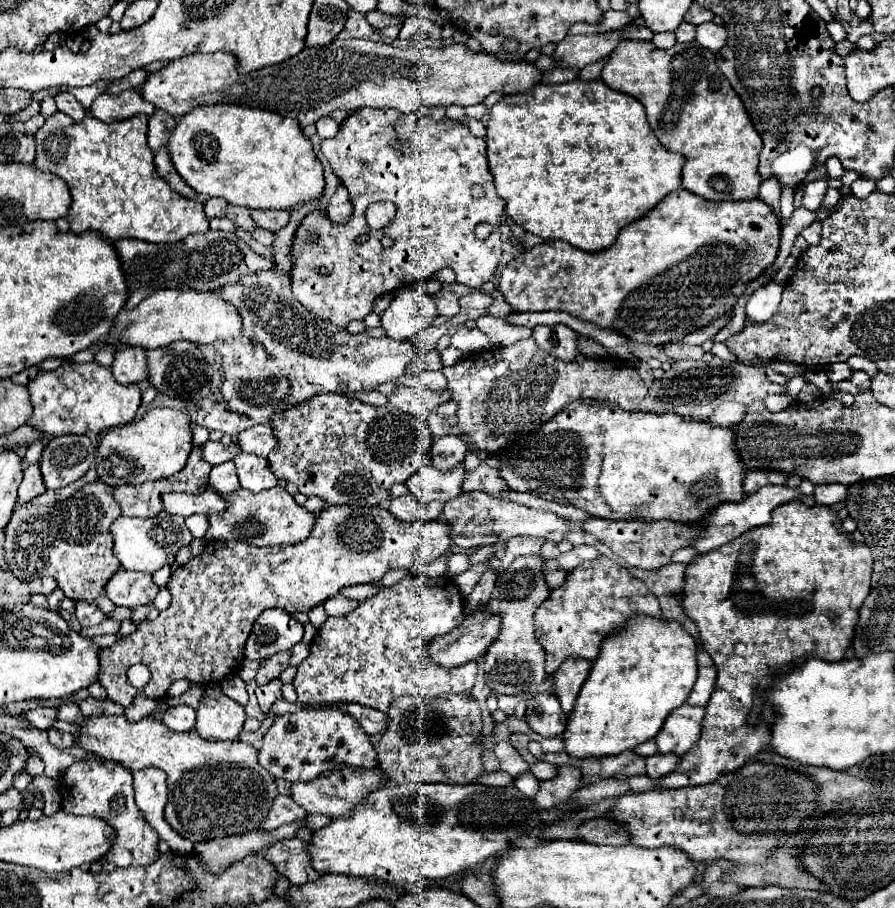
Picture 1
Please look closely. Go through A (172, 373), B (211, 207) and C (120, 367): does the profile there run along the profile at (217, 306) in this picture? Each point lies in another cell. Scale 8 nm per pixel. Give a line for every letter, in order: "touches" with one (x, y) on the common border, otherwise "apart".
A: touches (171, 343)
B: apart
C: touches (134, 346)

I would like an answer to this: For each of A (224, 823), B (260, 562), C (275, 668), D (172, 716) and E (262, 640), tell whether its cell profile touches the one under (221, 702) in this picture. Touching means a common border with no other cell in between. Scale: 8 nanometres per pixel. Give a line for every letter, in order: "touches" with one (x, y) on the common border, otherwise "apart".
A: touches (212, 740)
B: touches (211, 684)
C: apart
D: touches (196, 718)
E: apart

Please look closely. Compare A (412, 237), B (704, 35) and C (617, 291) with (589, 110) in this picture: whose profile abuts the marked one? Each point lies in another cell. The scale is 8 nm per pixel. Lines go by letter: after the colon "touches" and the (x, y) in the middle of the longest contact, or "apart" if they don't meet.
A: touches (493, 176)
B: apart
C: touches (617, 234)

